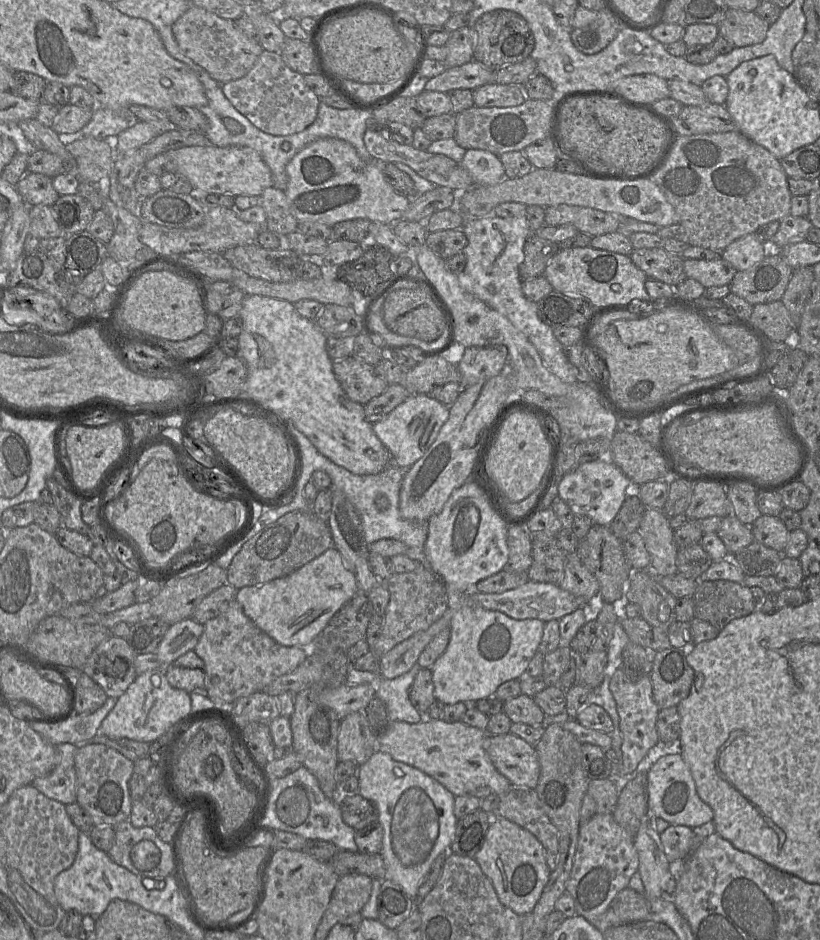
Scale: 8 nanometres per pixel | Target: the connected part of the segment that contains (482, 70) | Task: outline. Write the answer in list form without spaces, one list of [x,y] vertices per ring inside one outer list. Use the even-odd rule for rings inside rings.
[[[474,59],[461,66],[446,68],[441,74],[430,78],[426,91],[448,93],[455,89],[475,90],[485,84],[495,82],[495,72]]]

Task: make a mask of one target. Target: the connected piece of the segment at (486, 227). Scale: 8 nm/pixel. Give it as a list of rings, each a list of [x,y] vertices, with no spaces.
[[[487,215],[466,220],[464,216],[462,231],[468,244],[463,249],[466,266],[457,274],[460,286],[507,317],[537,349],[544,366],[550,372],[565,383],[576,382],[566,361],[565,347],[554,336],[553,328],[539,318],[537,303],[527,299],[522,291],[519,265],[524,260],[524,244],[531,233],[526,216]]]

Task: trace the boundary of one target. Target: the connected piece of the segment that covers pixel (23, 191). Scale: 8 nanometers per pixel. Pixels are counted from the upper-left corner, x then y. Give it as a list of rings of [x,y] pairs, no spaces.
[[[26,172],[15,188],[29,206],[52,206],[60,196],[54,189],[53,178],[39,173]]]

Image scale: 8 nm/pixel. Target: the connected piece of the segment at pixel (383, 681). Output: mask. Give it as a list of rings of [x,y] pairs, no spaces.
[[[416,663],[408,672],[394,679],[387,679],[379,672],[360,671],[351,667],[345,684],[370,685],[375,696],[385,704],[389,722],[419,723],[425,717],[411,704],[409,688],[420,669],[422,667]]]

